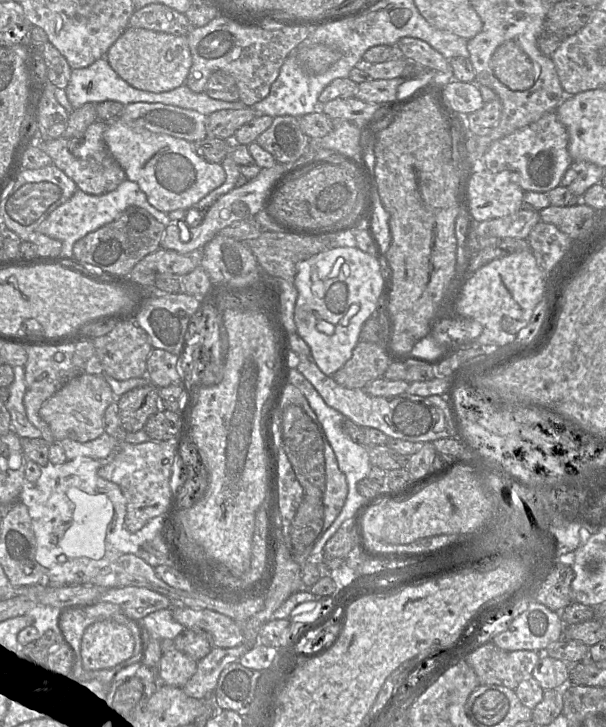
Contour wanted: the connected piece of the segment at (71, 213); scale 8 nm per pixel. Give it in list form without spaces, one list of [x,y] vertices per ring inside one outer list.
[[[126,178],[116,189],[101,195],[87,194],[77,189],[70,199],[50,213],[50,215],[36,228],[36,231],[60,240],[62,242],[61,256],[74,256],[74,244],[79,239],[114,221],[130,206],[144,208],[165,227],[171,222],[168,213],[162,212],[151,205],[139,185]]]

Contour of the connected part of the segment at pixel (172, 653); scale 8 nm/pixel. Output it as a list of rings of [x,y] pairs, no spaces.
[[[176,648],[162,654],[158,683],[182,688],[195,674],[197,661]]]

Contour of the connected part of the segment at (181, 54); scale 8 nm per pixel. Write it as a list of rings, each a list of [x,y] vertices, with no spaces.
[[[128,27],[110,47],[105,58],[131,86],[154,93],[170,91],[185,84],[192,66],[187,35],[176,36],[143,28]]]

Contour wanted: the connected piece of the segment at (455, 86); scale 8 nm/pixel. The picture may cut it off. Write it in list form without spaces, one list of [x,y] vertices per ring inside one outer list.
[[[451,79],[446,85],[443,85],[441,90],[445,103],[456,114],[471,114],[485,104],[477,82],[468,83]]]

